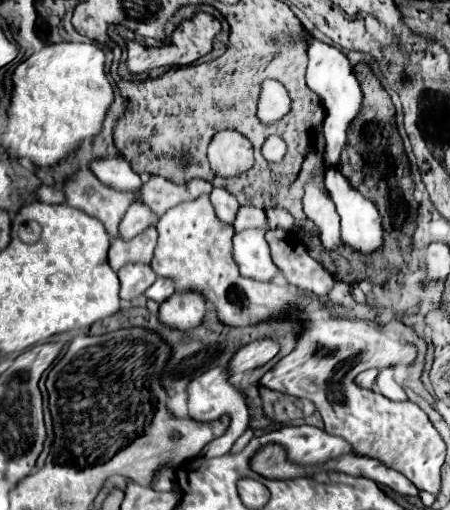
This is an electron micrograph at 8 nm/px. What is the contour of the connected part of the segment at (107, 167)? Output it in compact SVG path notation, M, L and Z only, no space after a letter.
M122 156L94 162L92 172L100 178L102 184L106 184L114 190L128 192L128 194L134 194L134 196L140 192L142 180L136 172L132 172L132 168L126 164L126 160Z

